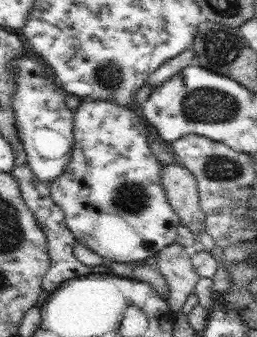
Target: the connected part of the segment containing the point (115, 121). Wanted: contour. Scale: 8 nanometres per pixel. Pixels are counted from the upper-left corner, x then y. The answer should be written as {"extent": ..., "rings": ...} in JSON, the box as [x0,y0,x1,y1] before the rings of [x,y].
{"extent":[50,100,180,261],"rings":[[[81,100],[74,113],[71,162],[66,171],[50,183],[53,202],[64,211],[66,225],[77,242],[109,261],[141,261],[155,256],[177,239],[180,220],[168,203],[162,185],[162,164],[151,153],[147,121],[129,107],[111,101]]]}

